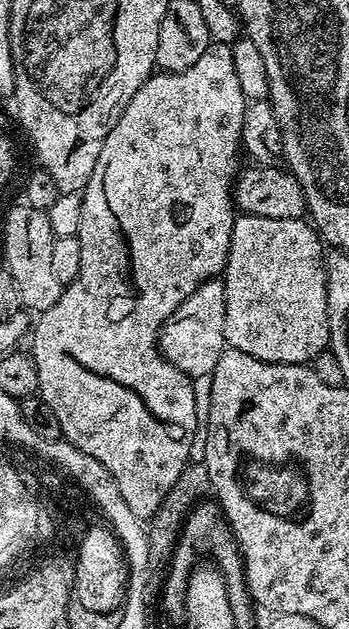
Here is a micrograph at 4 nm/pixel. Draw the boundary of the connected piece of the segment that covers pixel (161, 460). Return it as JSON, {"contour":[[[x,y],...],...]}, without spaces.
{"contour":[[[214,43],[209,51],[203,54],[203,58],[199,58],[199,62],[195,62],[195,66],[187,70],[158,71],[150,76],[148,82],[137,91],[135,98],[131,98],[119,122],[115,122],[111,134],[107,134],[103,142],[103,150],[99,150],[99,162],[95,162],[95,170],[83,190],[81,197],[83,222],[76,234],[81,239],[79,274],[70,284],[62,287],[59,302],[55,302],[55,306],[51,306],[46,312],[40,313],[31,328],[31,340],[33,336],[31,355],[39,370],[37,391],[47,402],[47,406],[55,410],[55,418],[59,418],[62,437],[79,450],[83,450],[83,454],[95,458],[95,462],[99,462],[110,472],[127,506],[131,506],[133,513],[142,518],[152,518],[159,510],[181,471],[190,463],[189,451],[199,436],[193,380],[162,354],[159,347],[159,333],[165,325],[165,320],[171,318],[171,314],[175,314],[177,307],[197,289],[197,285],[205,280],[220,277],[224,273],[235,219],[231,189],[239,171],[237,159],[242,159],[243,156],[241,131],[246,103],[243,90],[239,86],[239,78],[235,74],[231,47],[227,44]]]}

